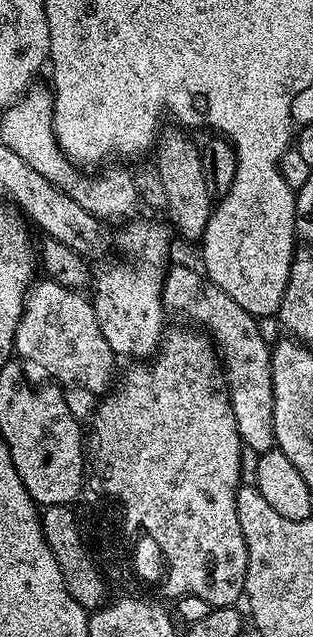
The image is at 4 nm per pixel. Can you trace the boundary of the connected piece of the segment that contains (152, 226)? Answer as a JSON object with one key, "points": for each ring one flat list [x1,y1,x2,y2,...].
{"points":[[129,220,123,228,125,227,125,239,132,241,132,249,140,257,132,257,129,261,116,261,97,273,95,270,90,281,90,300,94,315,98,319,98,328,102,331,106,343,110,343,113,353,120,359,151,358,159,350,166,331,162,291,166,266,169,264,168,248,172,245,174,233,163,220,136,220]]}

